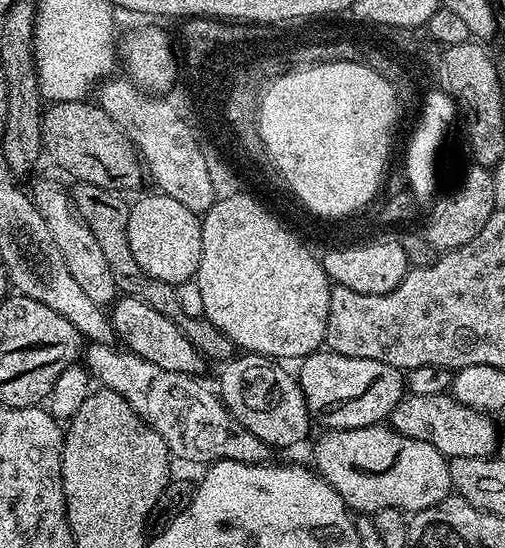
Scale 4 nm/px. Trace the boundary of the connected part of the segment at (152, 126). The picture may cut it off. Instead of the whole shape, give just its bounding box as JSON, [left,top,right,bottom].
[96,78,212,215]

